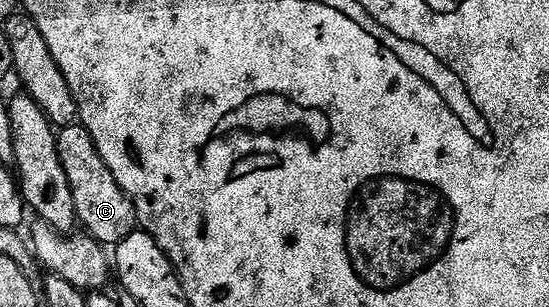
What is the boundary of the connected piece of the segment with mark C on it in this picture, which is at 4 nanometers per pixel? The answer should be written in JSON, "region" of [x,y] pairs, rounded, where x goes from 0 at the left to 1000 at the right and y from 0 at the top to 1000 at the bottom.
{"region":[[[135,401],[117,410],[102,443],[107,524],[122,564],[146,743],[193,805],[211,805],[219,785],[231,779],[231,765],[251,756],[253,723],[242,648],[230,635],[224,609],[217,609],[209,570],[202,570],[202,544],[188,531],[177,469],[158,423],[146,401]]]}

